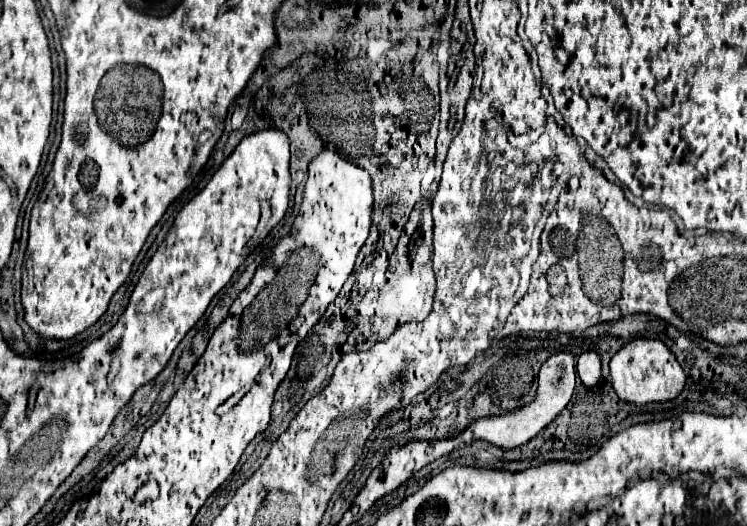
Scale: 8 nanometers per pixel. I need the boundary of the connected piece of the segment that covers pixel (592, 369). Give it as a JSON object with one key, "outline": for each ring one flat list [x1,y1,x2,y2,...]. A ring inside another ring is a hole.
{"outline":[[586,351,580,355,578,375,582,375,582,383,586,383,586,387,596,385,596,381,600,379,600,367,602,367,602,359,596,351]]}

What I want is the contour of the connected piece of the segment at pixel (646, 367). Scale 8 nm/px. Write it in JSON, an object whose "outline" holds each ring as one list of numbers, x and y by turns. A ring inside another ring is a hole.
{"outline":[[633,339,615,353,609,363,609,371,612,386,620,399,636,405,670,401,682,391,686,381,674,353,657,339]]}

